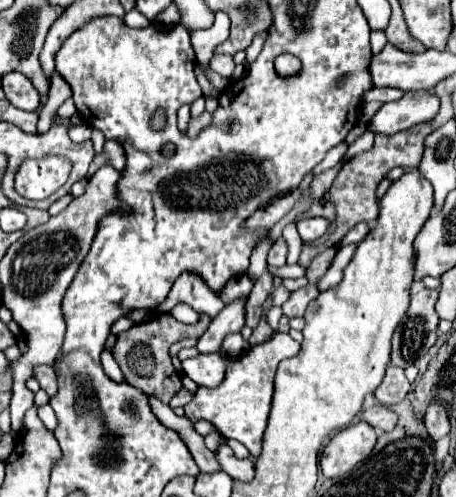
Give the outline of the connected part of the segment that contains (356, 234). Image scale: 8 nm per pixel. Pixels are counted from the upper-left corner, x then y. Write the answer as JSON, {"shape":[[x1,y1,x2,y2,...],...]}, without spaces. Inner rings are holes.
{"shape":[[362,222,362,224,354,226,354,228,344,236,342,244,358,244,358,242,362,242,362,238,366,238,368,232,370,232,370,224]]}

